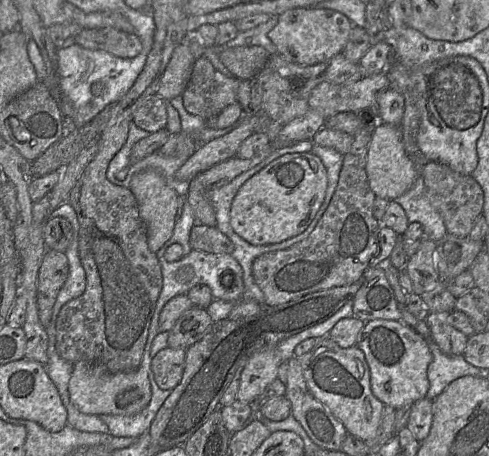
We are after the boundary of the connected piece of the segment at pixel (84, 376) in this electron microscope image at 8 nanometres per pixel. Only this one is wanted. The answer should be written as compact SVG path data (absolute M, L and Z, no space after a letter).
M78 361L73 366L68 387L69 397L72 404L82 413L129 416L144 410L151 400L148 374L140 366L132 371L116 373L87 361Z

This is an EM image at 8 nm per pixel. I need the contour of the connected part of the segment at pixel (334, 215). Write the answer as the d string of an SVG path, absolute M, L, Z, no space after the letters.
M371 121L353 136L351 149L343 156L335 193L311 234L285 250L268 252L254 260L253 278L264 295L266 305L277 306L313 292L351 285L361 279L367 268L370 268L369 262L378 250L378 233L382 226L373 214L376 195L370 188L366 173L368 148L377 123Z

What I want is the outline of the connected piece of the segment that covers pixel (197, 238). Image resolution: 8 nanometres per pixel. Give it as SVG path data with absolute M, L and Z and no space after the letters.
M199 222L191 229L190 245L192 249L213 254L231 255L234 250L231 240L216 226L211 227Z

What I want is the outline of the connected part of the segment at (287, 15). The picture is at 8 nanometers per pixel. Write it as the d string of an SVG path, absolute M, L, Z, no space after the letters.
M316 7L290 9L278 15L277 20L275 27L268 33L277 48L277 54L302 66L323 63L342 53L355 25L341 12Z

